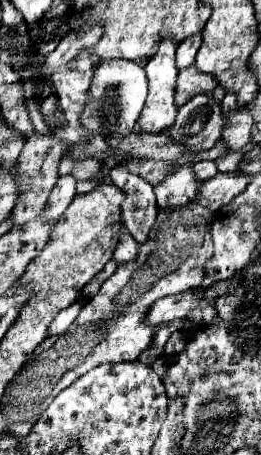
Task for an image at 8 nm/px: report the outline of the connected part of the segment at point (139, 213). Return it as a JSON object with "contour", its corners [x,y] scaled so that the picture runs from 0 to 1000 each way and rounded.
{"contour":[[[471,363],[433,367],[418,376],[418,389],[456,415],[479,420],[479,437],[464,446],[464,481],[479,490],[479,503],[517,521],[525,534],[556,534],[602,481],[586,411],[540,389],[487,376]]]}

